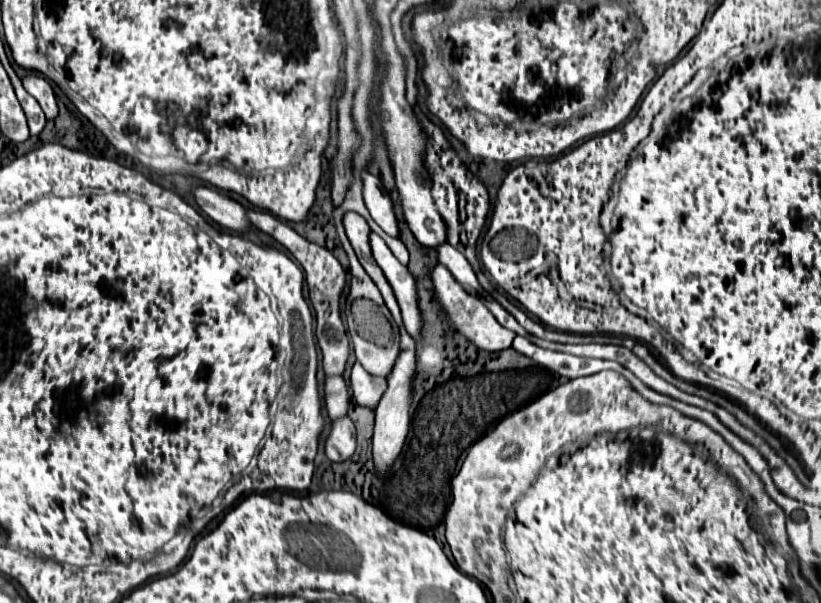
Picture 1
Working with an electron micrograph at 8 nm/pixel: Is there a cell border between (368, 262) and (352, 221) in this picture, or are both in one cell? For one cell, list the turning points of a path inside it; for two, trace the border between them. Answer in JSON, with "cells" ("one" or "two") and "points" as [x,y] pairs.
{"cells":"one","points":[[361,243]]}

